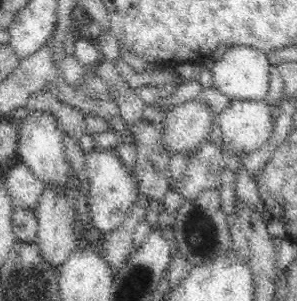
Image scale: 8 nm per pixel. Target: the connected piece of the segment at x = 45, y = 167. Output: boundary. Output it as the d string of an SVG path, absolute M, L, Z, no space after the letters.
M49 110L29 111L28 115L22 119L19 129L20 136L16 154L21 157L23 164L27 165L32 173L43 181L43 184L49 183L49 185L61 185L61 187L66 185L64 182L69 163L66 161L66 147L57 115Z

